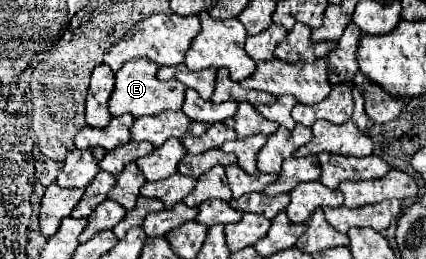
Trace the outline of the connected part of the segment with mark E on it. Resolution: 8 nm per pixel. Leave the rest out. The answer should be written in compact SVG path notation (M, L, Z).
M146 58L142 60L130 60L126 62L118 72L116 72L116 84L108 102L108 110L112 116L120 116L120 114L132 114L132 116L146 116L146 114L158 114L164 110L180 110L182 102L184 102L184 90L186 86L182 86L182 82L178 80L168 80L162 82L156 78L156 70L158 66Z

